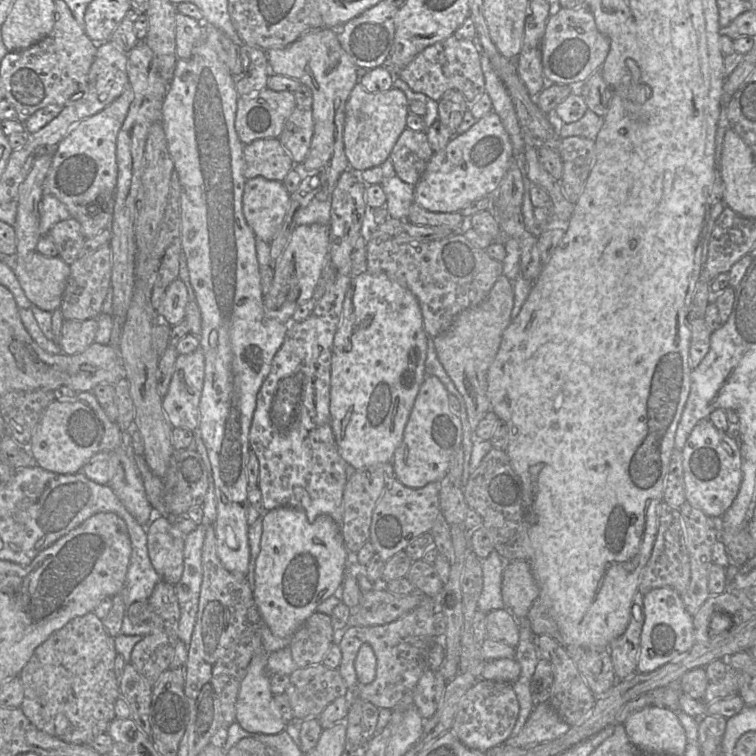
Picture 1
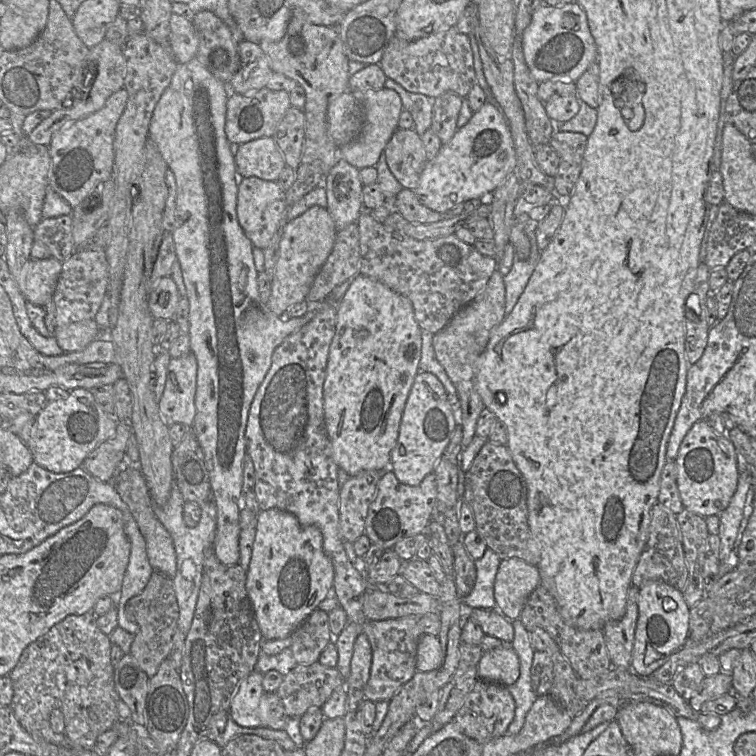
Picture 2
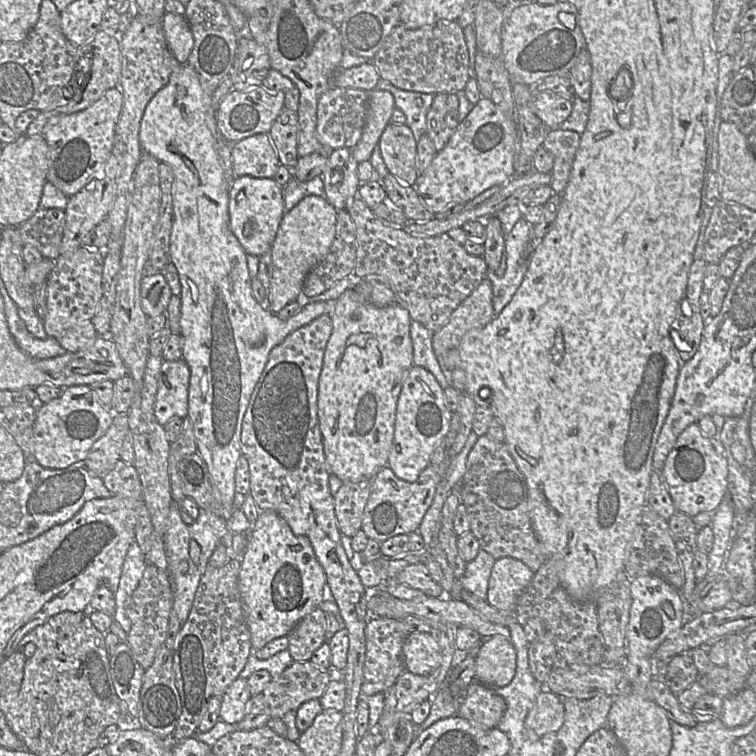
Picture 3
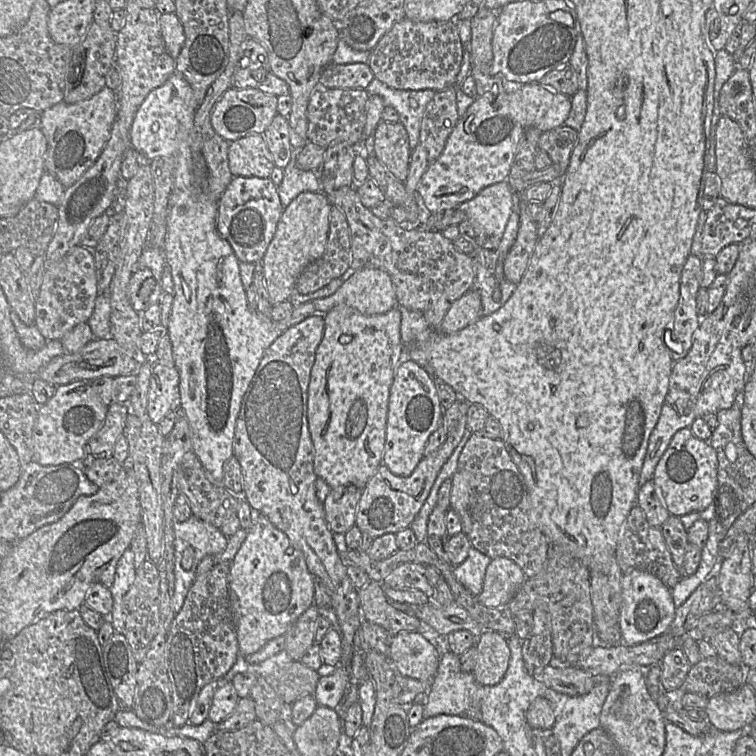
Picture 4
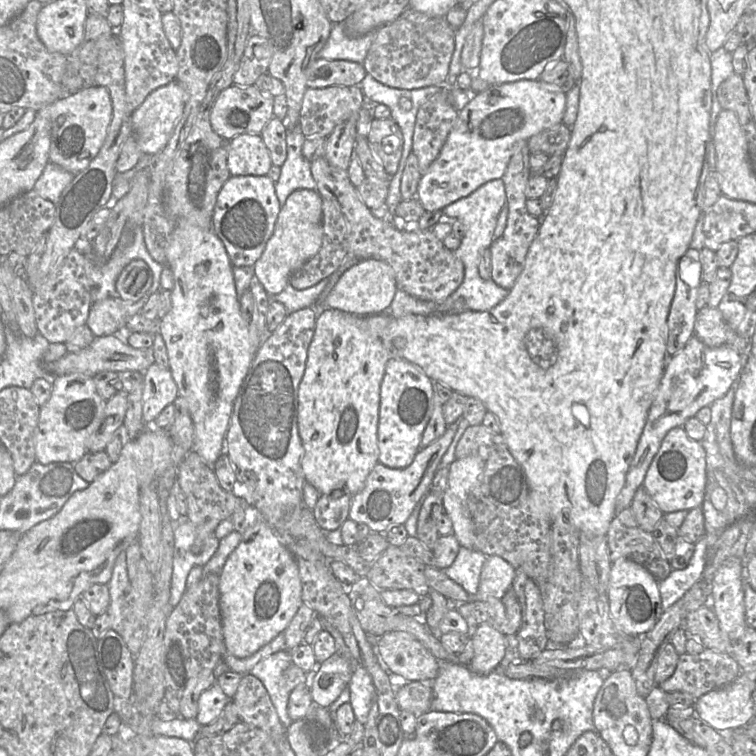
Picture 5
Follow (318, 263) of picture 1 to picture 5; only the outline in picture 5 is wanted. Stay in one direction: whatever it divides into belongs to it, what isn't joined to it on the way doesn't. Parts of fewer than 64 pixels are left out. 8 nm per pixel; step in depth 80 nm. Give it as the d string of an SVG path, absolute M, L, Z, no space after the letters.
M293 191L281 206L274 231L260 258L252 266L266 292L271 296L280 293L289 283L291 275L315 256L323 240L322 197L318 191Z

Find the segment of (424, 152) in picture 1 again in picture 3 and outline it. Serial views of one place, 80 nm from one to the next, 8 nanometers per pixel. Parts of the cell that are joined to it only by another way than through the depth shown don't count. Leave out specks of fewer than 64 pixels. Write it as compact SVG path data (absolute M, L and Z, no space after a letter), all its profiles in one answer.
M390 122L378 146L389 172L403 184L415 186L420 174L416 167L417 141L406 123Z

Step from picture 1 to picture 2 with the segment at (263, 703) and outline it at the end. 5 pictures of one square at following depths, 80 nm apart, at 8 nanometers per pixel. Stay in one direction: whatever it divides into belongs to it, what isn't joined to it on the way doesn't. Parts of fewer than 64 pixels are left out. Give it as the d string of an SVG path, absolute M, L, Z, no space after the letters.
M252 671L240 683L228 711L229 718L239 726L248 728L272 727L272 723L262 723L259 703L265 692L262 686L263 674Z

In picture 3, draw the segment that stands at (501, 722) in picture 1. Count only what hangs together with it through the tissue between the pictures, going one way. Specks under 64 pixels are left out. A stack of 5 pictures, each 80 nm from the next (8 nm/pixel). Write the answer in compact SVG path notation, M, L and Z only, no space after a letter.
M475 681L466 690L457 715L481 729L497 728L506 710L506 701L495 689Z

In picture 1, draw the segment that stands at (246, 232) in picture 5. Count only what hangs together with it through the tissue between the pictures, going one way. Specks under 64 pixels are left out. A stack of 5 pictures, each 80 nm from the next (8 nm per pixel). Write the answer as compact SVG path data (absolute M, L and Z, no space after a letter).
M261 176L248 179L243 193L243 213L256 238L270 243L289 209L290 193L281 181Z

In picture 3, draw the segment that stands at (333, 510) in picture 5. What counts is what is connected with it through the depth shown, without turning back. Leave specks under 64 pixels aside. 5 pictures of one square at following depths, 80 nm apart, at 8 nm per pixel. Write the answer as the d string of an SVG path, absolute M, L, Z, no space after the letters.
M372 478L345 481L334 495L334 509L341 534L353 537L362 529L362 517L371 493Z

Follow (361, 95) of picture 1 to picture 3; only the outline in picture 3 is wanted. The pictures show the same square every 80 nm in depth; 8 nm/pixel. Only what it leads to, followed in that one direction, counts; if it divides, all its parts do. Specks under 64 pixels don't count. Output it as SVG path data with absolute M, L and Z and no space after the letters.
M374 89L368 92L367 118L359 142L351 149L351 154L357 163L369 161L373 149L391 122L391 116L396 108L393 95L384 90Z

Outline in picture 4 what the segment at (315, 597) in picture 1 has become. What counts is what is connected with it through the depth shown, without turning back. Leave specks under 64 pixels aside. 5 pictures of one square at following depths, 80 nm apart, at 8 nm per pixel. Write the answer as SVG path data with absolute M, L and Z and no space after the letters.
M261 515L247 530L245 541L230 564L228 586L239 652L246 657L268 641L285 635L298 617L313 605L315 578L308 570L302 551Z

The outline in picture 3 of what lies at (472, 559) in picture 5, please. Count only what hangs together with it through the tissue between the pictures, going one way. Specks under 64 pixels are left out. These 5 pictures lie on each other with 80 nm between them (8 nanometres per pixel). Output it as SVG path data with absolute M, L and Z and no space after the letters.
M480 549L477 556L466 564L460 585L483 600L487 600L488 583L496 559Z

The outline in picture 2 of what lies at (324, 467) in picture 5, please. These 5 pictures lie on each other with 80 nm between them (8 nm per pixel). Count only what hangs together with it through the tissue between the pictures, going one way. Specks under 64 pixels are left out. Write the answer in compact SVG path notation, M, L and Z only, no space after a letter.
M357 274L349 280L351 280L351 282L348 289L337 303L336 330L329 349L326 378L323 385L323 407L325 425L331 443L333 459L340 469L344 470L348 475L354 476L362 471L387 470L390 465L391 451L396 445L403 409L414 378L419 372L422 330L415 319L412 305L407 298L392 291L382 282L369 276Z

